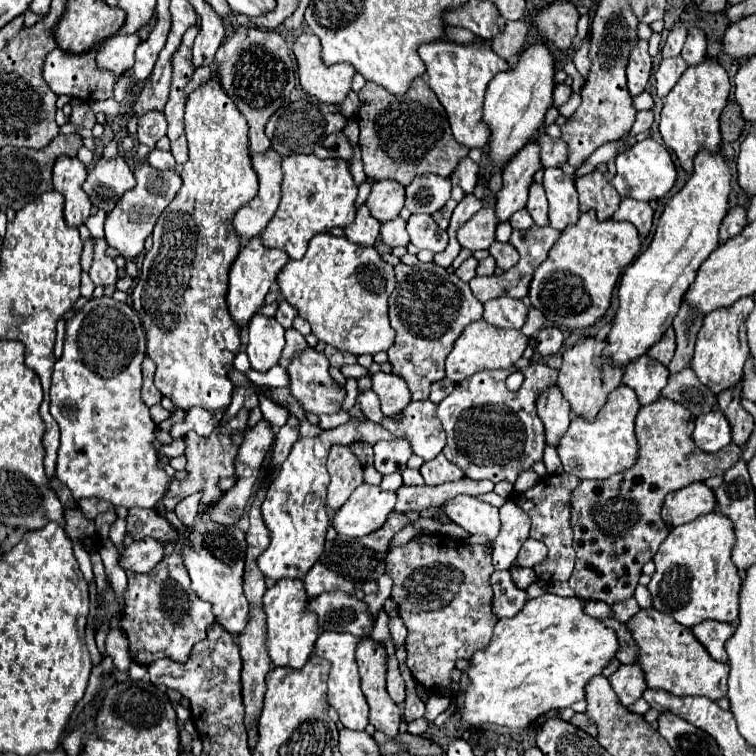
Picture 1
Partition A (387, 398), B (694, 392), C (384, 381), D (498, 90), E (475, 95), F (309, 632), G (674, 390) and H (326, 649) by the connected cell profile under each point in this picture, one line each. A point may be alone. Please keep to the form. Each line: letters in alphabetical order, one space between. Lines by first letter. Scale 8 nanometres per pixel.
A C
B G
D
E
F
H

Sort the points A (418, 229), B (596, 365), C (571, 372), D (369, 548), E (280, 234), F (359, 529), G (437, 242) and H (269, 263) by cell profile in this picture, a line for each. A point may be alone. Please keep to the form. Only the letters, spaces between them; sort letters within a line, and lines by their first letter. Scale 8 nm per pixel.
A G
B C
D
E
F
H

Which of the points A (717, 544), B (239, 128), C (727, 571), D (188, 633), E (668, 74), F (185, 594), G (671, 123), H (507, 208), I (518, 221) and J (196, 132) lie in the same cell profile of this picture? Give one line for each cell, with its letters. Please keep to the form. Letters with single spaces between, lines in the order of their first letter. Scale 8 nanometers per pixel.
A C
B J
D F
E
G
H
I

